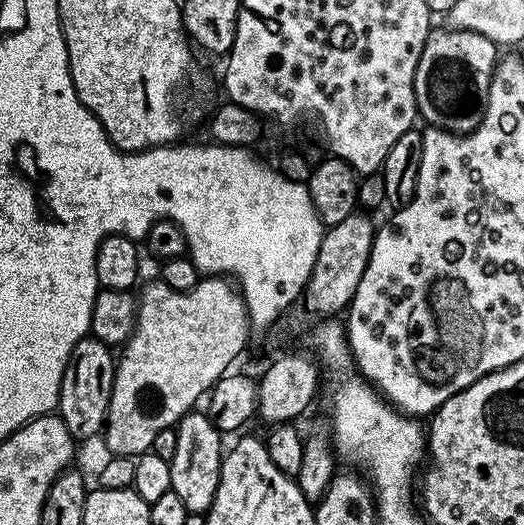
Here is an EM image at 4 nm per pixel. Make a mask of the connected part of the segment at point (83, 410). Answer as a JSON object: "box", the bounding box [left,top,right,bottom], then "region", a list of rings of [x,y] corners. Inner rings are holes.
{"box":[58,337,116,441],"region":[[[85,337],[78,341],[78,345],[74,345],[62,373],[58,404],[60,420],[66,429],[70,429],[73,439],[83,441],[94,438],[96,434],[97,438],[105,430],[116,365],[113,348],[107,347],[102,341]]]}

